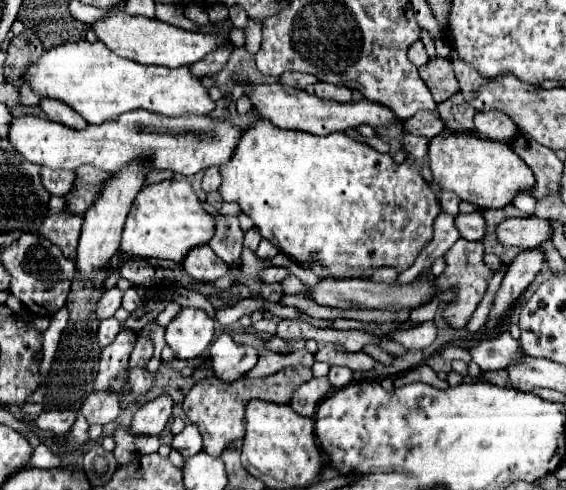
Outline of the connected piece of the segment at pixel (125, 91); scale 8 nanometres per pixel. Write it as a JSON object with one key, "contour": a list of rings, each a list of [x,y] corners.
{"contour":[[[83,40],[45,50],[37,64],[29,66],[23,80],[29,82],[41,98],[51,96],[69,104],[89,124],[101,124],[103,120],[137,108],[145,108],[163,116],[209,114],[215,110],[209,90],[189,66],[179,66],[173,70],[163,66],[143,66],[133,60],[123,60],[103,42],[89,44]]]}

